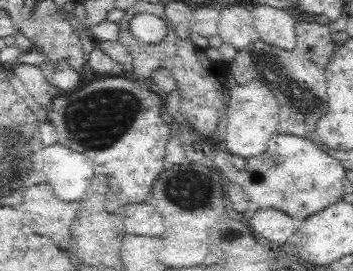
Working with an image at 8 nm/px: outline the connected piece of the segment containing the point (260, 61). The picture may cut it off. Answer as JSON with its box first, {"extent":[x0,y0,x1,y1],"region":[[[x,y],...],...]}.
{"extent":[226,21,337,138],"region":[[[298,21],[296,34],[298,42],[291,51],[267,45],[260,39],[238,50],[235,59],[226,65],[239,85],[257,80],[273,92],[279,104],[280,123],[276,127],[277,134],[306,138],[315,131],[319,118],[328,111],[326,67],[337,45],[331,39],[327,23]]]}

